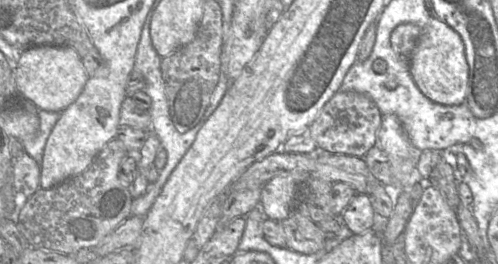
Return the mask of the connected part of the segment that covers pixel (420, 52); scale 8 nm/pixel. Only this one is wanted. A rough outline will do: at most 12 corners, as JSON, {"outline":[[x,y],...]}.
{"outline":[[431,16],[409,59],[431,101],[466,103],[460,35]]}

